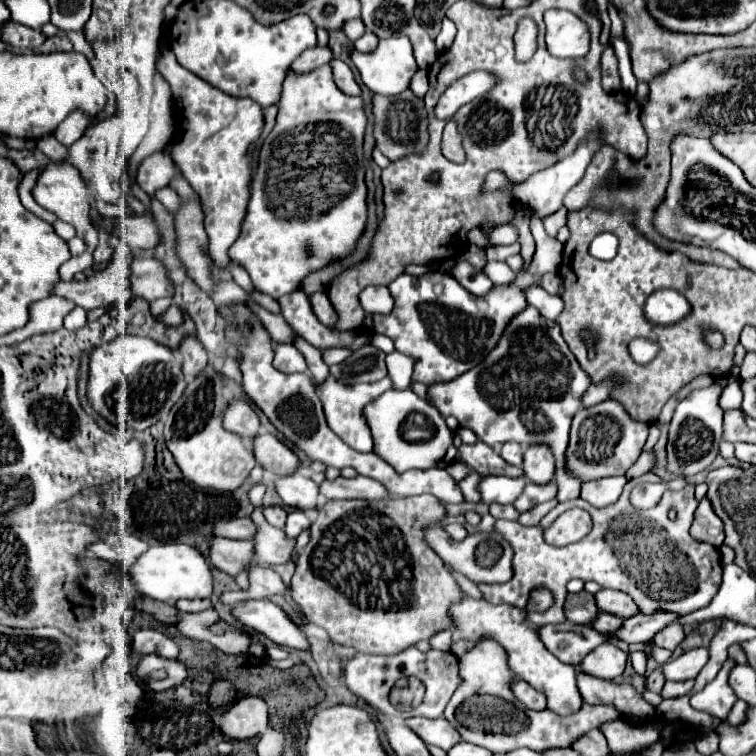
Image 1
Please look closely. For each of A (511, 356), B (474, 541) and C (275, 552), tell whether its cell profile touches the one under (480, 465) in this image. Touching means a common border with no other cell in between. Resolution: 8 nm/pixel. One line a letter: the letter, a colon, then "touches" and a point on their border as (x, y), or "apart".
A: touches (487, 444)
B: apart
C: apart

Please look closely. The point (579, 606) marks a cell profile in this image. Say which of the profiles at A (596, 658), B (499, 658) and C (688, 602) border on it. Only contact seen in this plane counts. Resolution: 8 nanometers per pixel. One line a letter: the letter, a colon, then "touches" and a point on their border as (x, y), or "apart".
A: apart
B: apart
C: touches (563, 607)

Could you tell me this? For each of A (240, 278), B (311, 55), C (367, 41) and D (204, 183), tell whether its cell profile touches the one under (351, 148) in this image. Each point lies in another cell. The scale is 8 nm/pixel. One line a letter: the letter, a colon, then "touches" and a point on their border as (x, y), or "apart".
A: touches (246, 272)
B: touches (308, 71)
C: apart
D: touches (247, 204)

